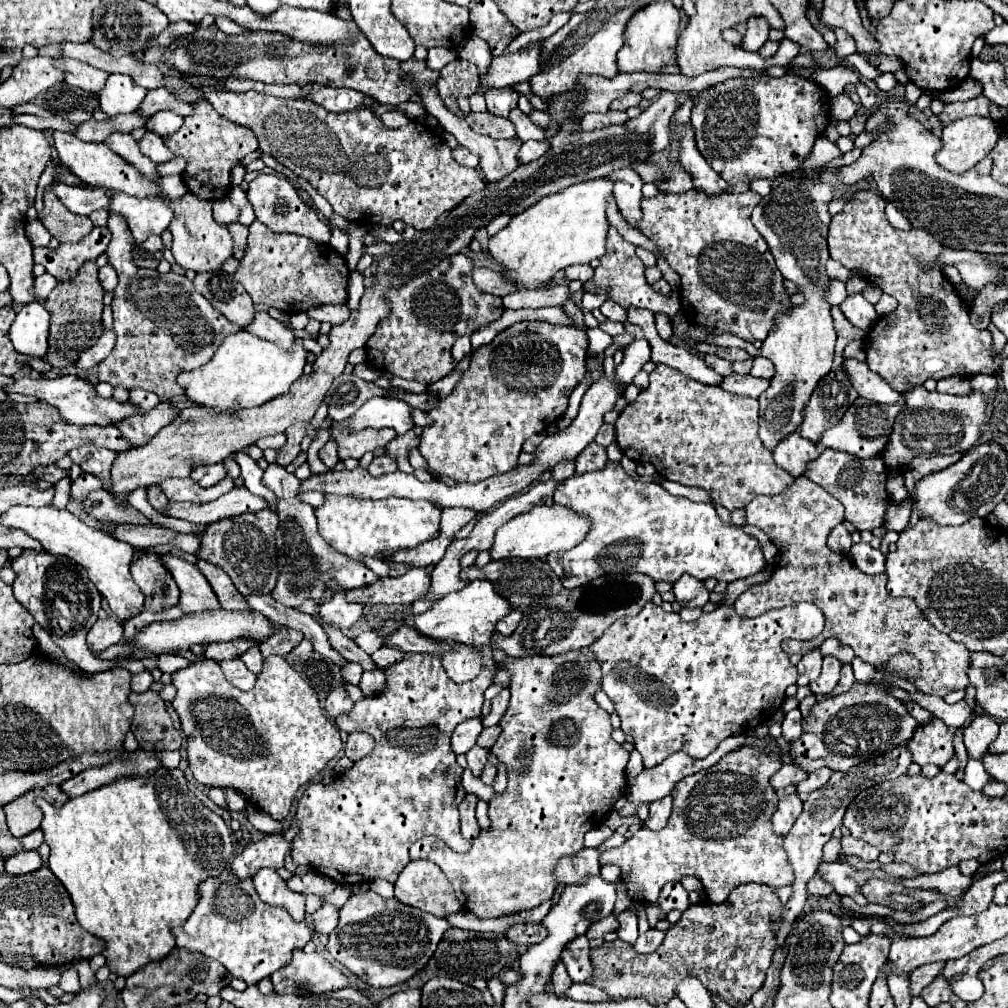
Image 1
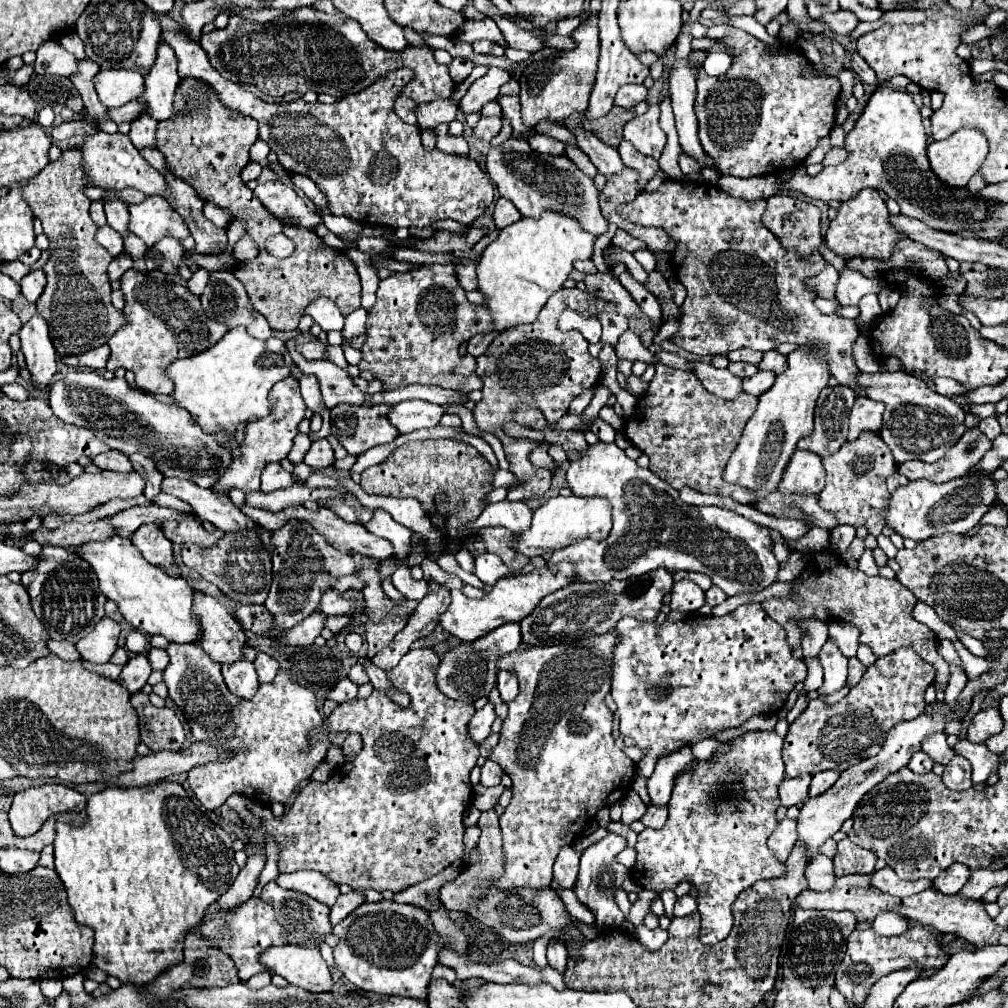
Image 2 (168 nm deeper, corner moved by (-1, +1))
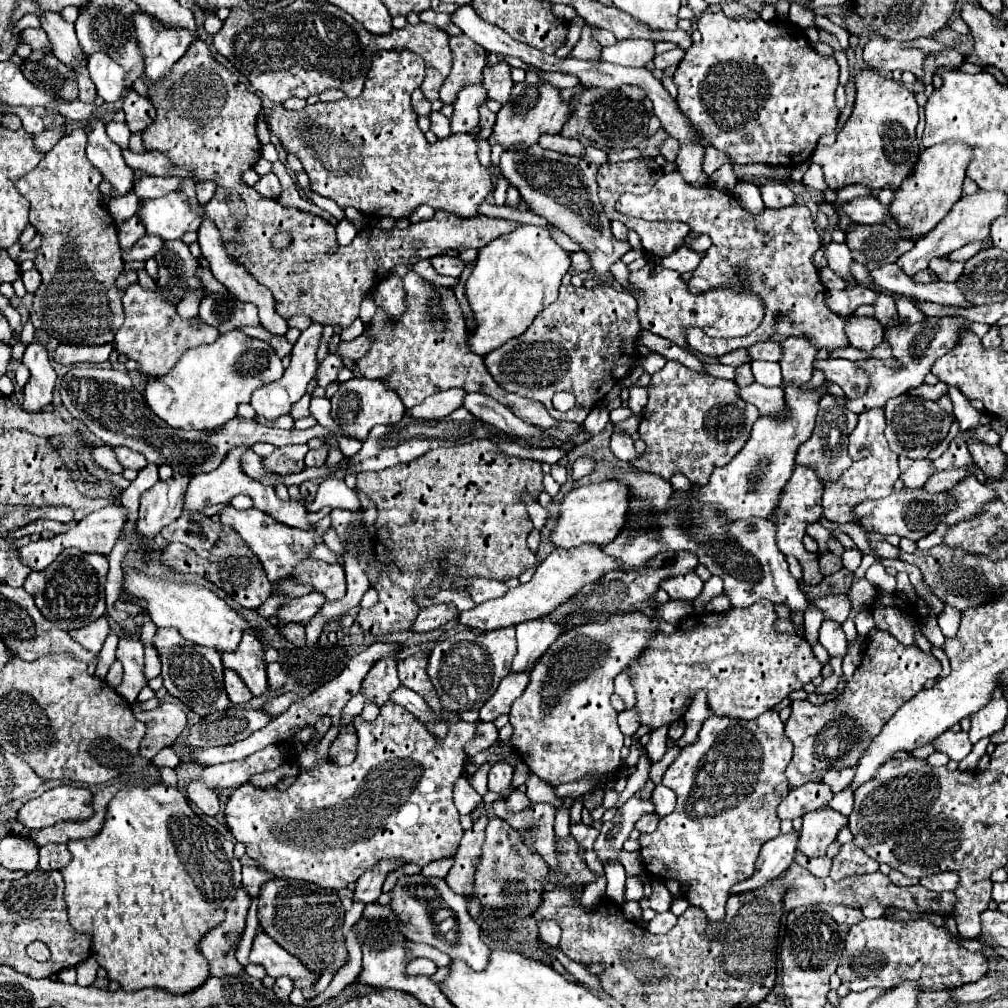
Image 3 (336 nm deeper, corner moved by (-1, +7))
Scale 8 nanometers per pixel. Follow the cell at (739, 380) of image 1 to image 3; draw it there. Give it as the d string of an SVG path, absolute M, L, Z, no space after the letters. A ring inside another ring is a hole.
M753 361L753 375L755 381L765 385L765 387L779 387L783 383L781 377L781 367L777 363L767 363L767 361Z

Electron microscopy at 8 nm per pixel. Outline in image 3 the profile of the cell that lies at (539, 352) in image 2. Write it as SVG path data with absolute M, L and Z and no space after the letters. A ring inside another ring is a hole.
M607 283L595 285L593 289L561 285L559 299L521 337L485 355L485 365L505 391L541 401L557 421L583 423L613 385L629 375L633 361L639 357L639 333L637 301L629 291L619 291ZM557 391L575 395L577 403L567 413L555 411L551 405Z

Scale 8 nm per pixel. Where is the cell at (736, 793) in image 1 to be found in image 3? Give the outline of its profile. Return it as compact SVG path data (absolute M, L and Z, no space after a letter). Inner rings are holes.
M773 709L753 721L711 715L697 741L685 745L663 775L663 785L677 795L677 805L671 815L659 819L653 833L639 837L641 857L653 877L679 879L689 903L705 911L711 923L709 939L717 937L729 889L753 875L761 845L779 835L777 805L789 793L785 767L791 753L793 743Z

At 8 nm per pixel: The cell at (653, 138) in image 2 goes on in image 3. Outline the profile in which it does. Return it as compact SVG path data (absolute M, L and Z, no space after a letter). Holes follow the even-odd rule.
M667 139L663 145L661 145L661 155L667 159L667 161L675 161L677 159L677 153L679 153L679 141L673 141L673 139Z

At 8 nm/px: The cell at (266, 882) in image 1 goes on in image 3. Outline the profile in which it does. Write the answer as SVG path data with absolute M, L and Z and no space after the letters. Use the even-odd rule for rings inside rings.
M271 879L261 885L259 893L259 927L285 951L297 957L307 969L321 975L329 969L341 969L347 959L343 937L345 909L337 893L313 883L293 879Z

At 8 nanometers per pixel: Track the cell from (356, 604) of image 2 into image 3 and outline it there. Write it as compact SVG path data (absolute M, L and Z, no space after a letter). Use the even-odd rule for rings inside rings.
M309 593L305 597L285 603L275 615L283 623L307 623L321 609L323 603L325 597L321 597L321 593Z

